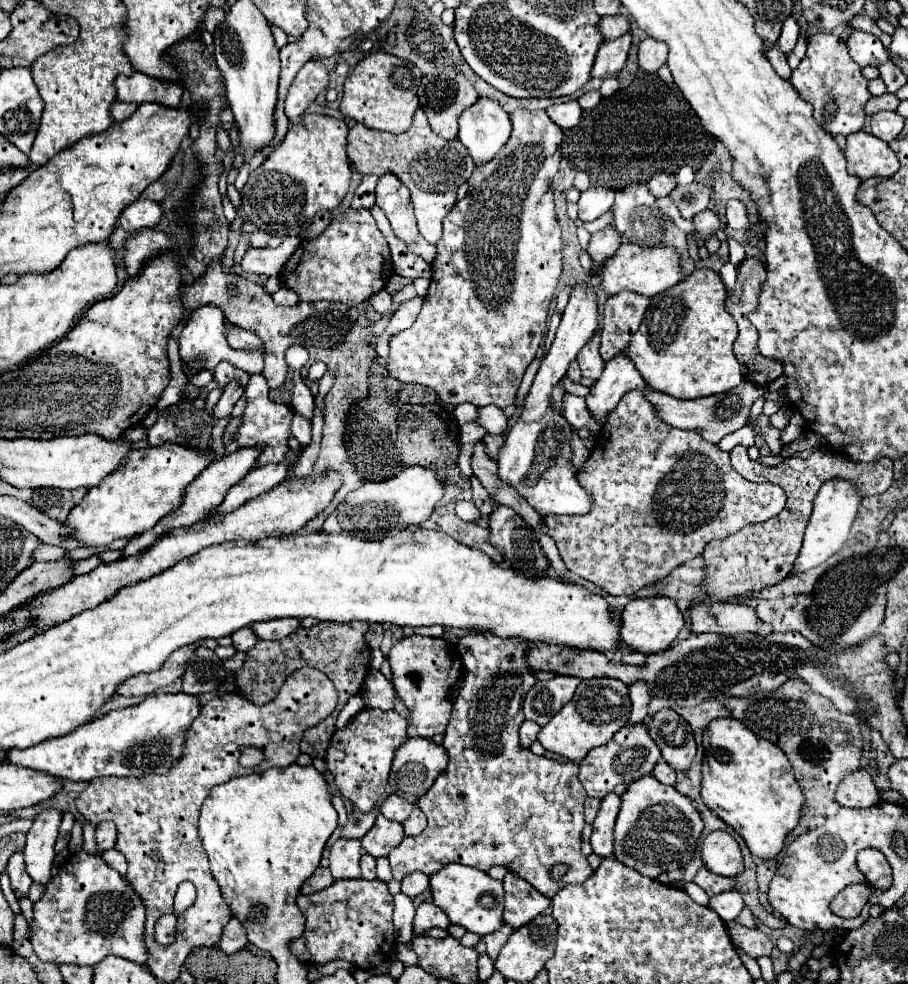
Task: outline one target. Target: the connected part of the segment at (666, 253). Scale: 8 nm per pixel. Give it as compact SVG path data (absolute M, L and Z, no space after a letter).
M624 243L618 249L616 257L606 261L606 265L600 269L598 279L608 295L628 289L628 291L642 293L646 297L654 297L656 293L670 289L672 285L682 281L684 275L682 275L682 265L680 265L680 253L674 247L668 247L668 245L644 247L638 243Z

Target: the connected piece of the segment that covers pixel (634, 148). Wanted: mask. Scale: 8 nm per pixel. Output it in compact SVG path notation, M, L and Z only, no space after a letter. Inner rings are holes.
M634 45L628 53L626 67L618 73L620 85L628 87L602 99L594 109L594 117L592 109L584 111L580 123L574 129L564 131L562 143L562 157L568 159L572 167L588 173L592 185L610 187L614 191L620 191L634 181L650 181L658 171L676 173L684 165L698 171L716 143L706 135L702 125L698 125L698 117L694 117L694 111L676 85L666 85L656 73L638 71L636 53L638 49ZM688 151L694 153L690 161Z

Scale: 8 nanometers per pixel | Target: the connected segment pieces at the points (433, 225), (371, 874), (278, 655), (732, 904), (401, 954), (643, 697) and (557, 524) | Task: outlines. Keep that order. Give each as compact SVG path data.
M422 109L416 111L414 125L402 135L374 131L356 123L348 135L348 159L360 175L374 173L382 177L392 173L408 187L418 229L430 243L438 243L442 235L442 219L454 207L458 187L470 179L476 167L460 139L448 141L432 131Z
M364 853L360 857L360 867L362 867L362 877L364 879L376 879L376 859Z
M322 621L314 627L298 627L294 633L280 641L262 641L262 647L254 647L246 653L244 665L234 673L234 691L240 693L244 699L252 701L254 705L264 705L270 699L276 697L278 689L282 687L282 681L294 673L300 667L314 667L320 669L330 677L334 687L338 689L338 707L326 721L316 725L314 729L308 729L304 733L300 751L308 753L310 757L326 757L328 741L336 729L336 717L342 711L342 707L348 703L350 697L358 695L364 683L364 677L370 669L370 653L364 641L364 633L368 631L366 621L350 621L350 623L334 623L334 621Z
M724 891L716 897L712 897L708 905L722 917L722 921L732 921L742 911L744 901L736 891Z
M399 944L396 947L396 959L400 960L406 965L417 965L418 958L417 955L409 948L409 946L404 944Z
M634 683L630 685L630 701L632 701L632 713L628 723L642 723L644 717L648 715L648 701L650 701L650 691L646 683Z
M638 389L628 391L620 399L598 435L600 439L596 441L590 459L578 471L578 483L592 493L594 499L590 513L548 515L544 517L544 523L550 537L556 541L566 567L610 595L632 597L646 585L670 575L672 569L702 555L712 539L728 537L746 525L768 521L786 505L786 495L778 485L746 481L730 465L730 455L720 451L714 443L704 441L694 431L682 431L658 421L652 413L652 405L648 405Z

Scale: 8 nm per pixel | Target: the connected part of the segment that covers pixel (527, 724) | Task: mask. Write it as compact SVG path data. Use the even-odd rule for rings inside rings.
M524 721L522 727L520 727L520 745L524 749L528 749L534 741L536 741L536 735L538 735L540 727L534 725L534 721Z

